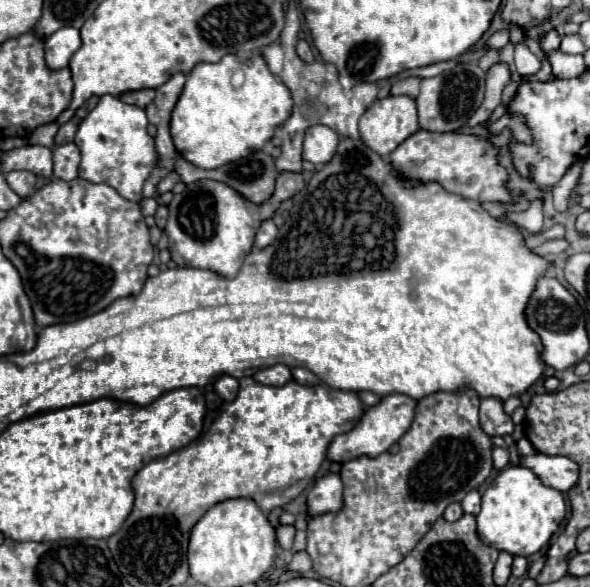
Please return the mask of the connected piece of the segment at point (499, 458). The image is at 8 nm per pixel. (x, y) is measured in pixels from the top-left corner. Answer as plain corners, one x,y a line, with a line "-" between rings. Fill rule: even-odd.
495,447
491,457
493,457
493,467
495,467
497,471
501,471
501,469
507,465
507,461
509,461
509,453
507,453
507,449
501,449
501,447

